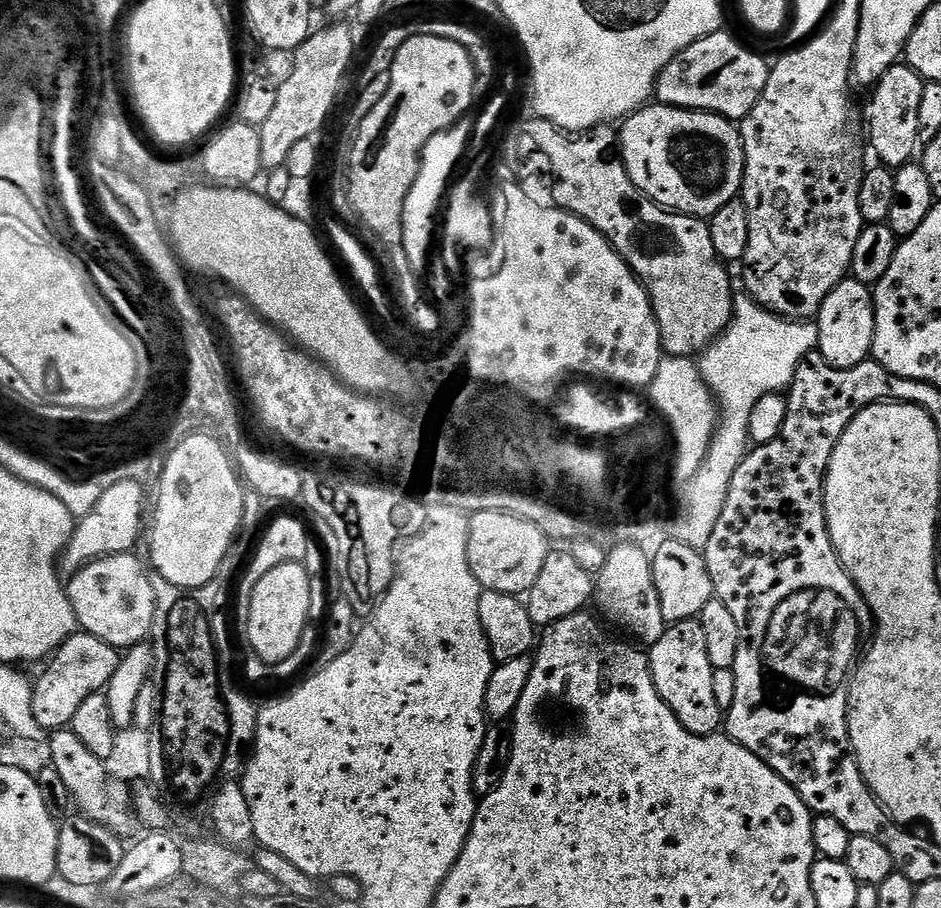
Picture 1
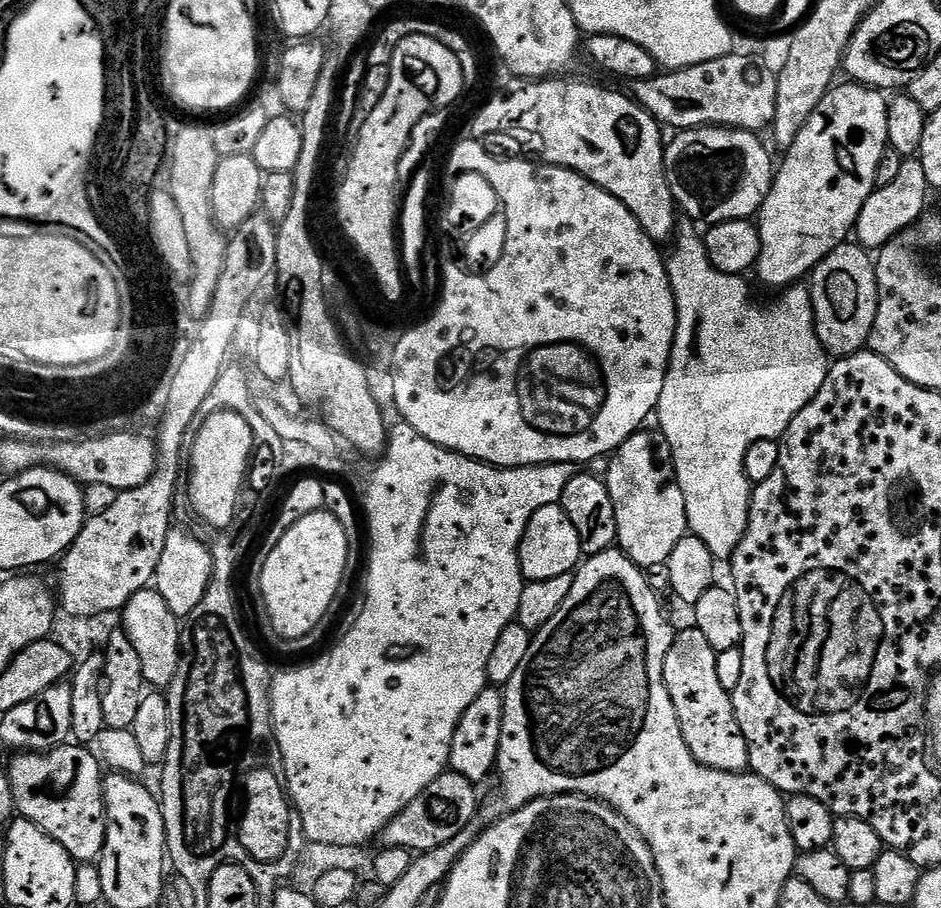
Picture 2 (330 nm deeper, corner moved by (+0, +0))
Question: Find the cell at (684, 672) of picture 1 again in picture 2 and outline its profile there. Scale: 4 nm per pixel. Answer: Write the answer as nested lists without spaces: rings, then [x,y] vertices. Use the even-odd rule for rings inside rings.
[[[688,626],[685,632],[677,631],[672,638],[672,645],[666,654],[664,663],[664,685],[670,694],[670,702],[674,702],[674,710],[678,714],[678,722],[682,730],[682,738],[686,738],[686,746],[690,754],[699,764],[705,764],[708,768],[722,770],[723,772],[747,772],[748,747],[746,738],[738,726],[738,718],[734,714],[734,706],[730,693],[718,682],[718,662],[716,651],[706,642],[702,630],[694,626]]]

